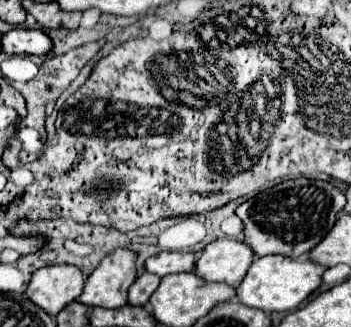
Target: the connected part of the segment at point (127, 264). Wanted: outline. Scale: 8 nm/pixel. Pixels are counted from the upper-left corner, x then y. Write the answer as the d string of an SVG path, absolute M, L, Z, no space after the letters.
M119 248L101 262L85 280L83 294L77 302L91 308L121 308L127 304L127 288L135 280L135 254Z

